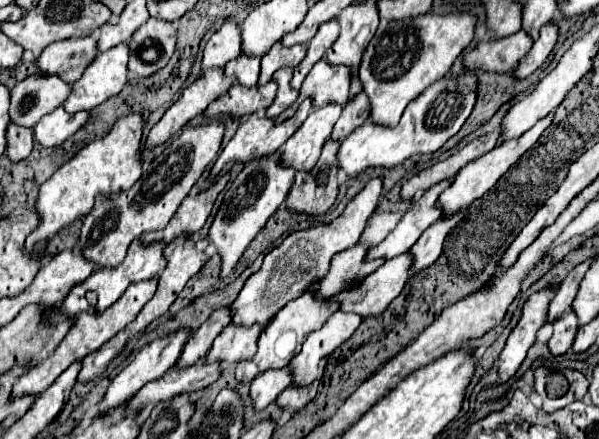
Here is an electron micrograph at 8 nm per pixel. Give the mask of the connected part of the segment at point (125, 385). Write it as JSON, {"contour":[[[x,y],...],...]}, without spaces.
{"contour":[[[180,329],[180,331],[174,333],[174,335],[168,335],[168,337],[164,337],[164,339],[156,339],[156,341],[152,341],[150,345],[146,345],[146,347],[134,357],[134,361],[132,361],[128,367],[124,367],[124,369],[112,379],[112,383],[110,383],[110,387],[108,387],[108,391],[106,391],[106,395],[104,395],[104,399],[102,399],[100,405],[98,405],[96,417],[106,415],[106,411],[112,411],[112,409],[124,405],[124,403],[130,401],[146,383],[158,379],[158,375],[162,375],[162,373],[166,373],[168,369],[172,369],[174,363],[176,363],[178,357],[180,357],[182,347],[184,347],[184,343],[188,341],[188,337],[190,337],[190,331],[188,331],[188,329]]]}

